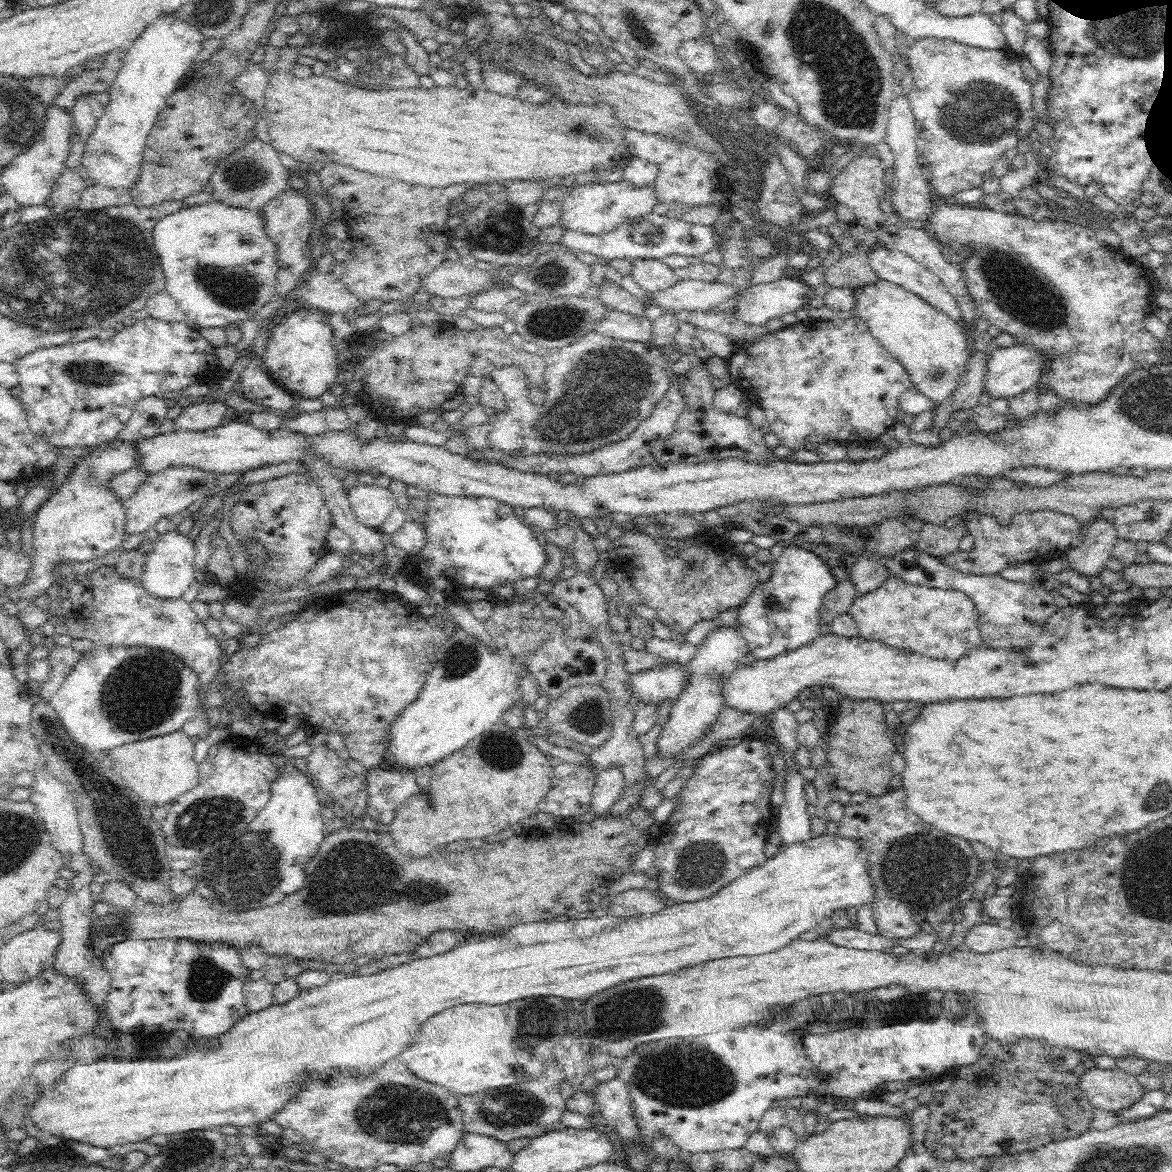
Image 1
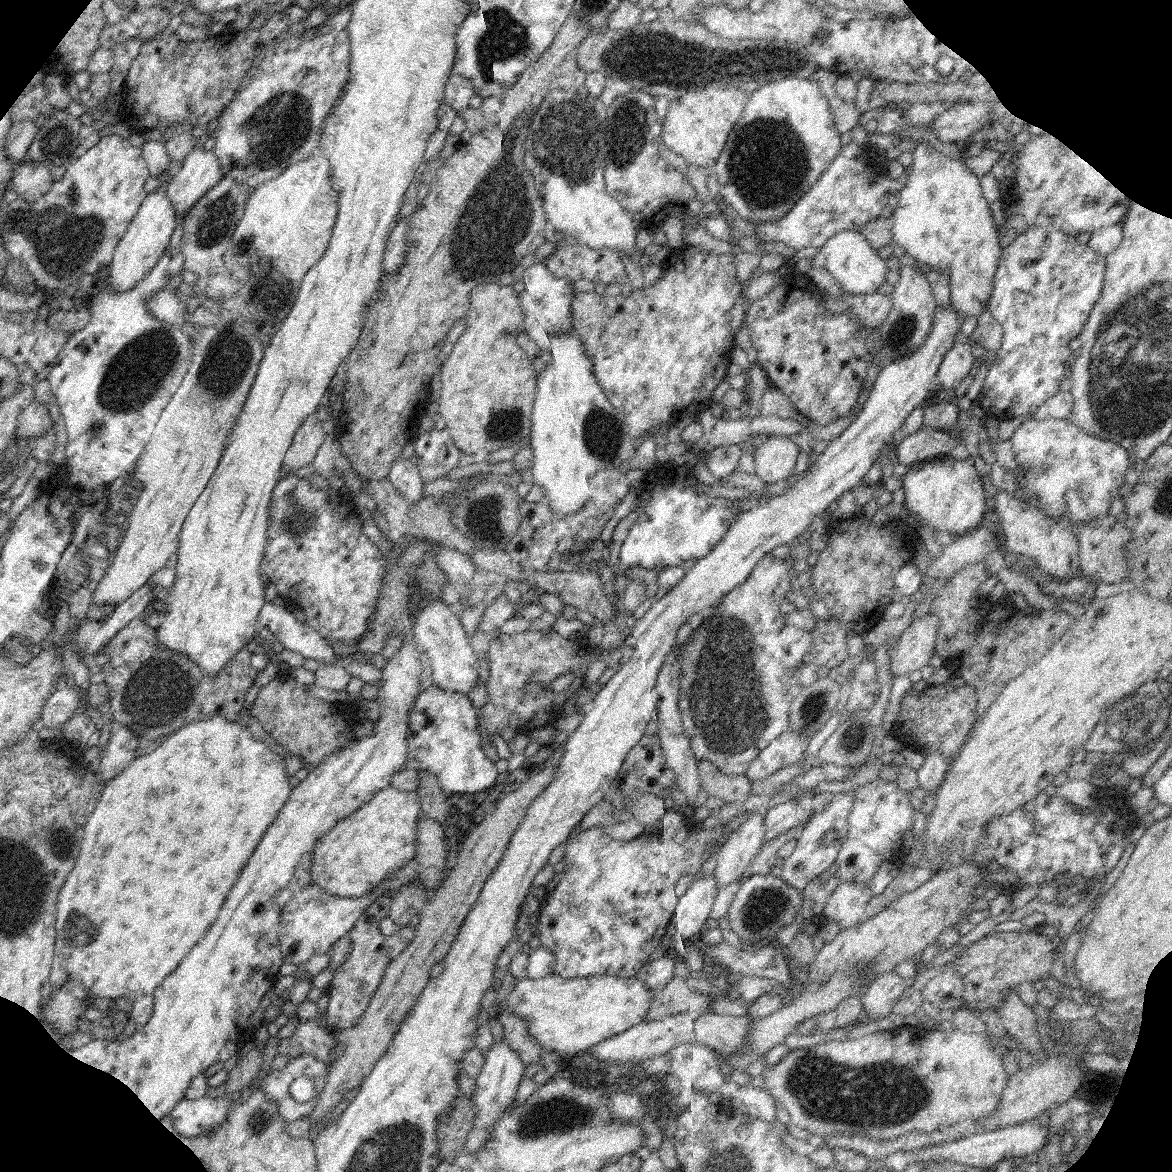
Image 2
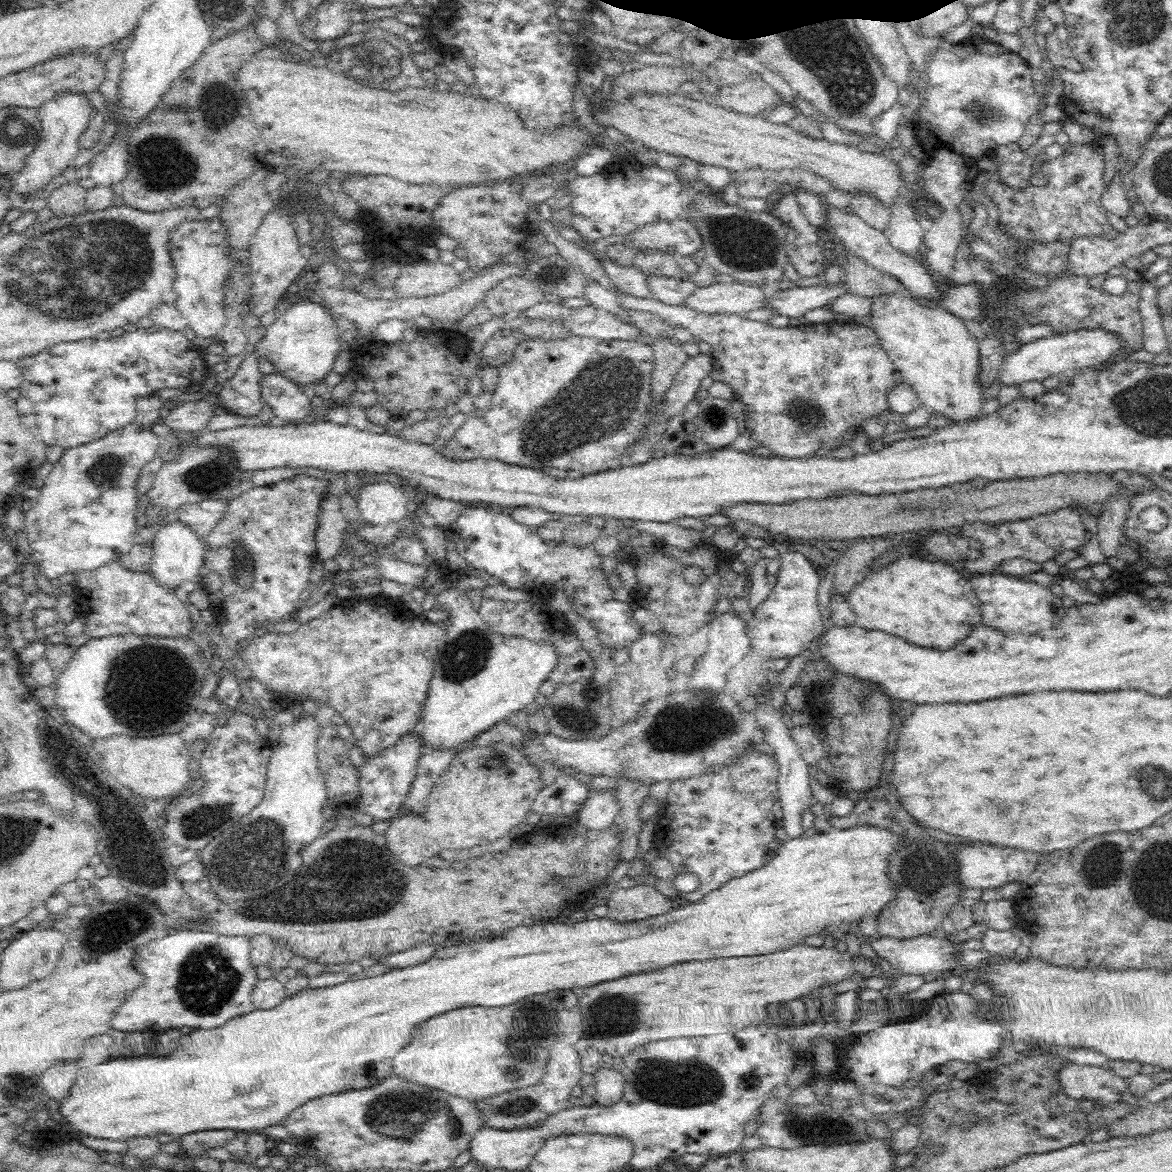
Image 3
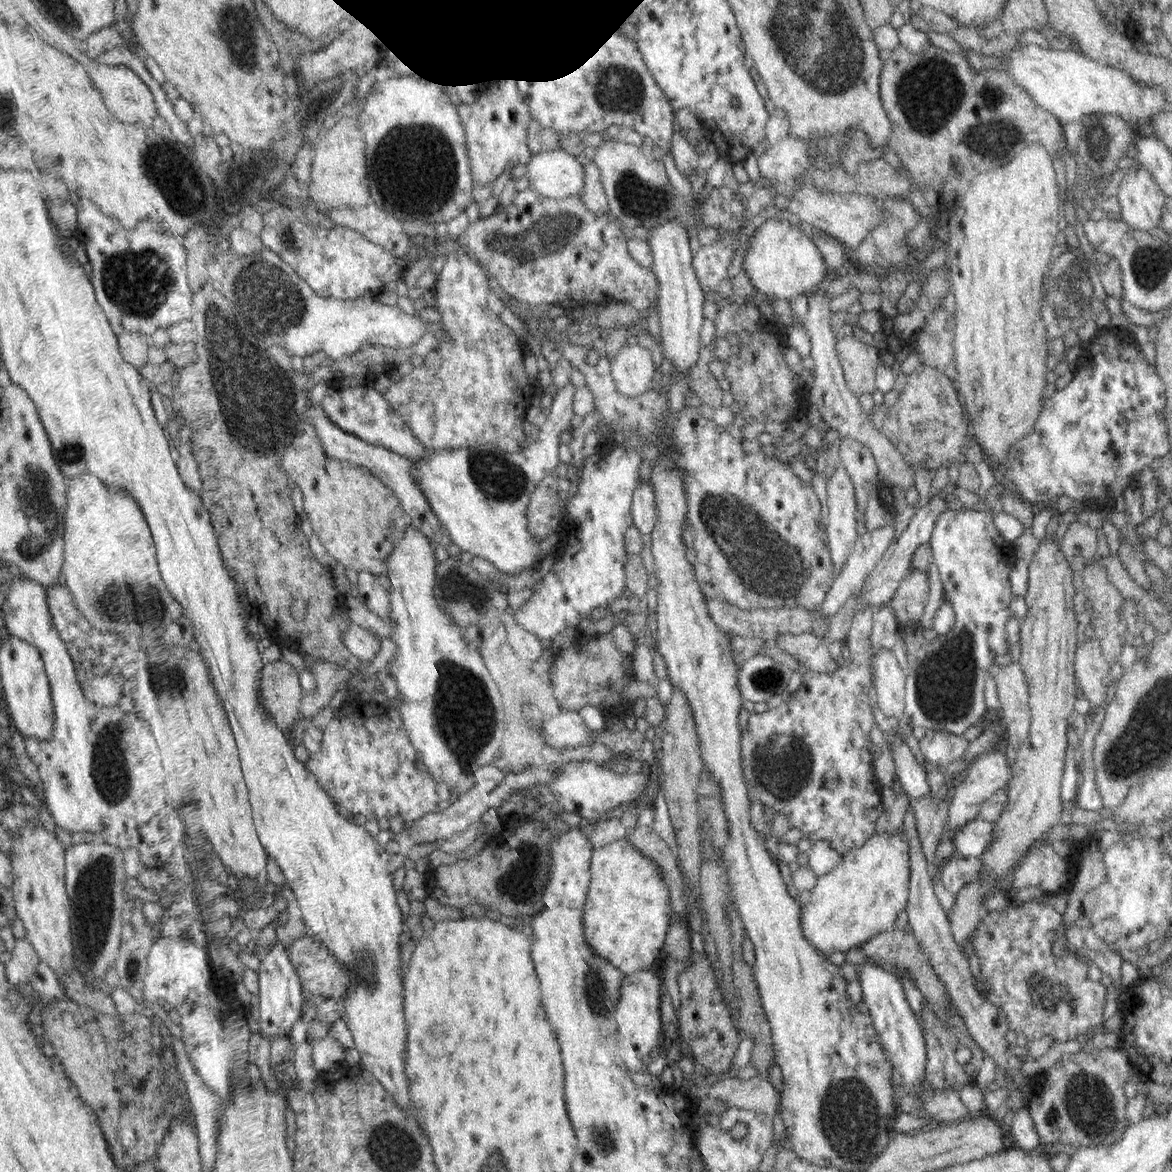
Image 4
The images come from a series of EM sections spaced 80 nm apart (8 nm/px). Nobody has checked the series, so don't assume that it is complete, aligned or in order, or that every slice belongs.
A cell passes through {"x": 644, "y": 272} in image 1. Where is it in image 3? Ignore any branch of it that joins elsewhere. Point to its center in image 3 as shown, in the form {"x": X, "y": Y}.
{"x": 674, "y": 292}

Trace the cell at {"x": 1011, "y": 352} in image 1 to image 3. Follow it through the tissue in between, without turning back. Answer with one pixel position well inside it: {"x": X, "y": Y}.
{"x": 1058, "y": 354}

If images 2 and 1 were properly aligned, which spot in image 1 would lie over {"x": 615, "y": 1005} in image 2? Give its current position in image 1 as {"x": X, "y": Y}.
{"x": 897, "y": 317}

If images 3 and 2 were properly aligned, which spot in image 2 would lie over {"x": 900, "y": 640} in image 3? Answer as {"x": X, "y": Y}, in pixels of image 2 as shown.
{"x": 355, "y": 813}

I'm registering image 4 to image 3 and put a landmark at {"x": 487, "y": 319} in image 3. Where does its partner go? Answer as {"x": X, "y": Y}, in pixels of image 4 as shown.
{"x": 830, "y": 440}

